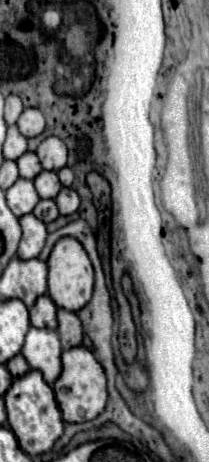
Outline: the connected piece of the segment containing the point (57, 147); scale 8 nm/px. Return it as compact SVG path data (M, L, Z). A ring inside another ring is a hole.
M48 136L46 140L42 140L40 146L36 148L36 154L44 170L58 172L60 168L66 166L66 144L56 136Z

